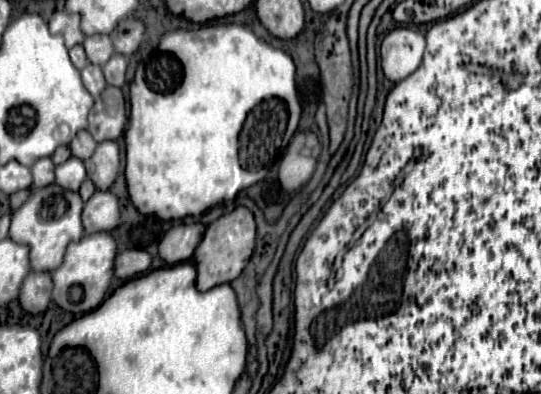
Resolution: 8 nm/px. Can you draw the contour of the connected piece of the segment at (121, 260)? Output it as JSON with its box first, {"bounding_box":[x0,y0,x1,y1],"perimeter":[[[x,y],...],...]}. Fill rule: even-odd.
{"bounding_box":[115,249,151,279],"perimeter":[[[127,249],[115,259],[115,275],[119,279],[131,279],[139,273],[145,273],[151,265],[151,255],[143,249]]]}

